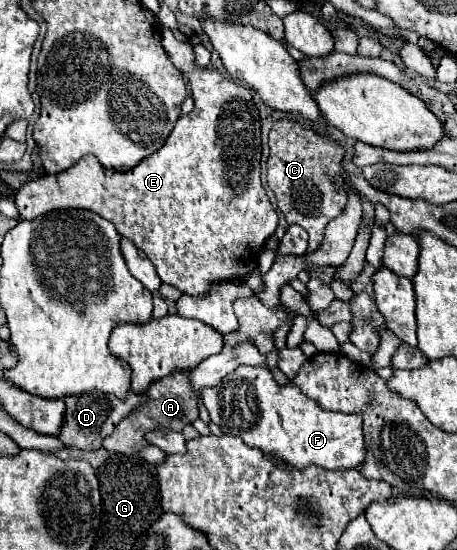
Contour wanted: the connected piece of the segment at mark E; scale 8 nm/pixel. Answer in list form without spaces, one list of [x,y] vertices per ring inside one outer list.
[[[164,28],[162,36],[164,50],[170,60],[190,80],[194,98],[194,110],[176,120],[176,126],[166,138],[162,150],[146,156],[130,172],[102,168],[94,156],[84,156],[70,170],[54,176],[44,174],[24,184],[16,194],[16,206],[20,202],[22,220],[32,220],[46,212],[66,208],[92,210],[110,220],[122,236],[134,240],[134,244],[150,258],[164,284],[170,284],[188,296],[204,296],[214,284],[242,282],[258,268],[258,254],[262,252],[266,240],[276,232],[278,214],[260,184],[260,116],[250,90],[226,80],[214,68],[198,68],[192,60],[192,46],[176,40],[170,28]]]

